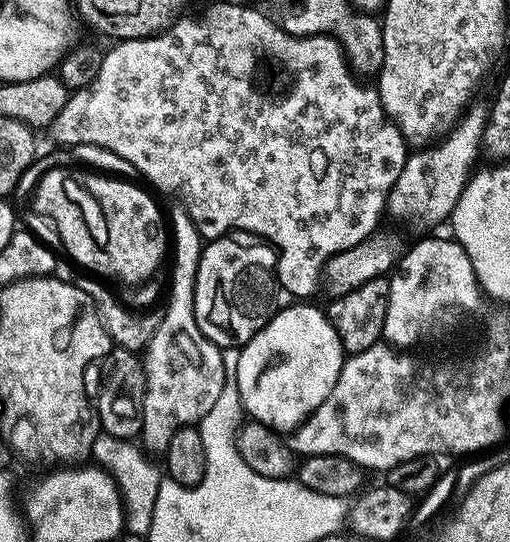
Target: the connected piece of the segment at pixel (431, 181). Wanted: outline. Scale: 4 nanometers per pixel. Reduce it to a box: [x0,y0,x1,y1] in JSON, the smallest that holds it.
[386,134,480,231]

